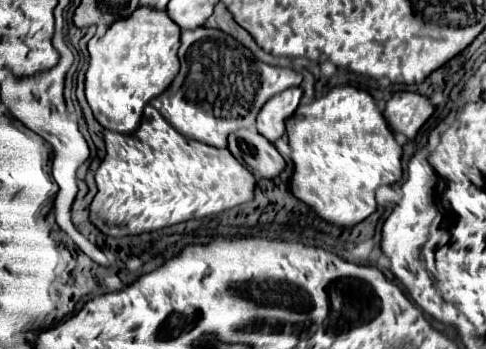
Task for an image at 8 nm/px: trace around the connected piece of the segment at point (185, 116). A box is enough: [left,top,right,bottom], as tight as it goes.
[150,27,302,147]

